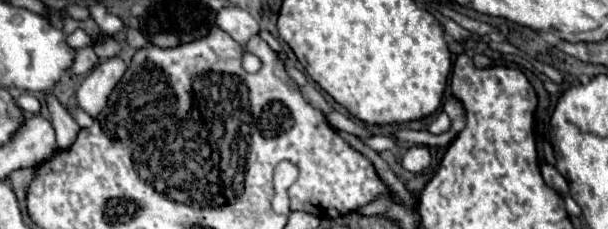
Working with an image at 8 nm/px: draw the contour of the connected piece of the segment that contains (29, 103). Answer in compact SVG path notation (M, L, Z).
M23 93L19 99L17 99L17 105L25 111L25 113L39 113L41 105L39 105L39 99L29 95L29 93Z

